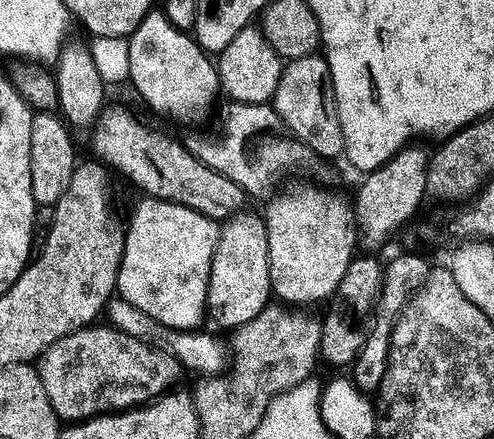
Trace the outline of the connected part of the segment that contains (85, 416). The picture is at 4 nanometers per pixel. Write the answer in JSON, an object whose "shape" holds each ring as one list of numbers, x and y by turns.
{"shape":[[110,326,99,327,81,328,72,336,61,338,37,361,49,402,63,422,94,420,97,416,110,416,117,412,129,412,132,408,144,408,167,393,176,391,180,387,179,379,185,376,183,363,163,348,157,348,148,340,138,340]]}

